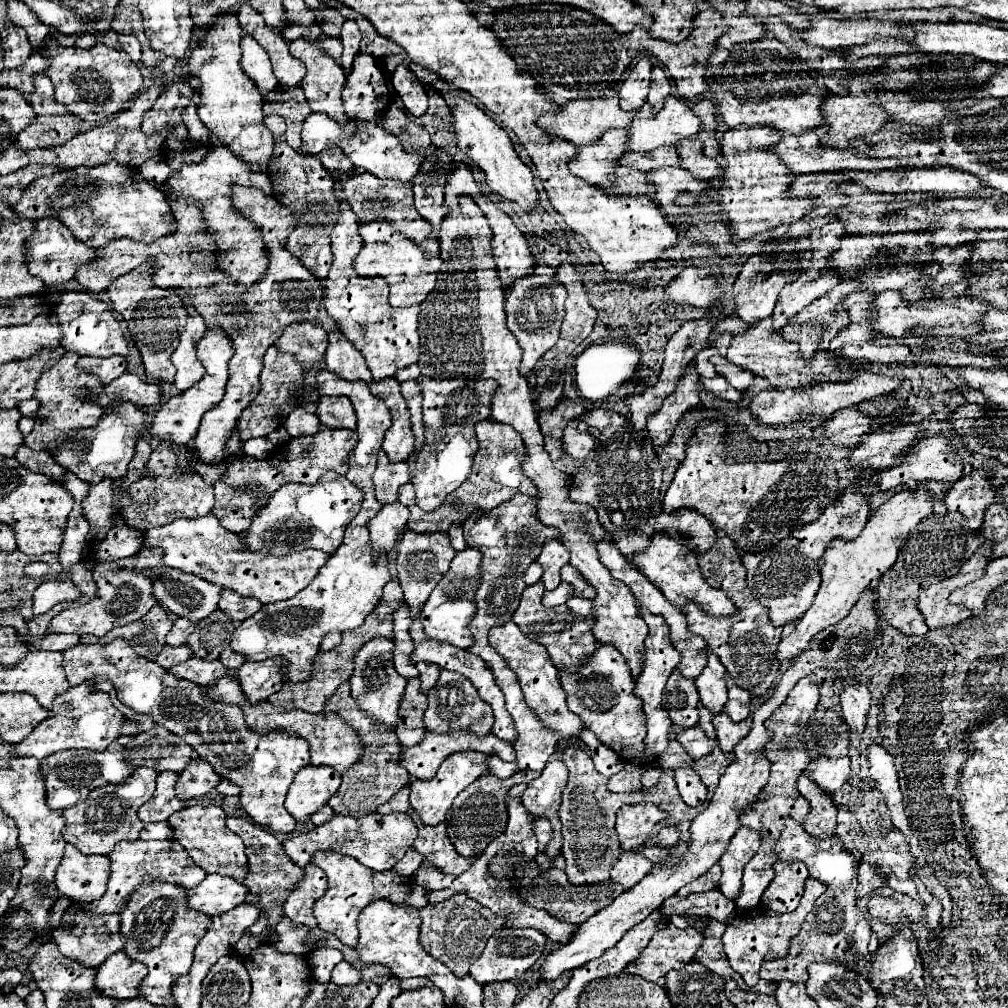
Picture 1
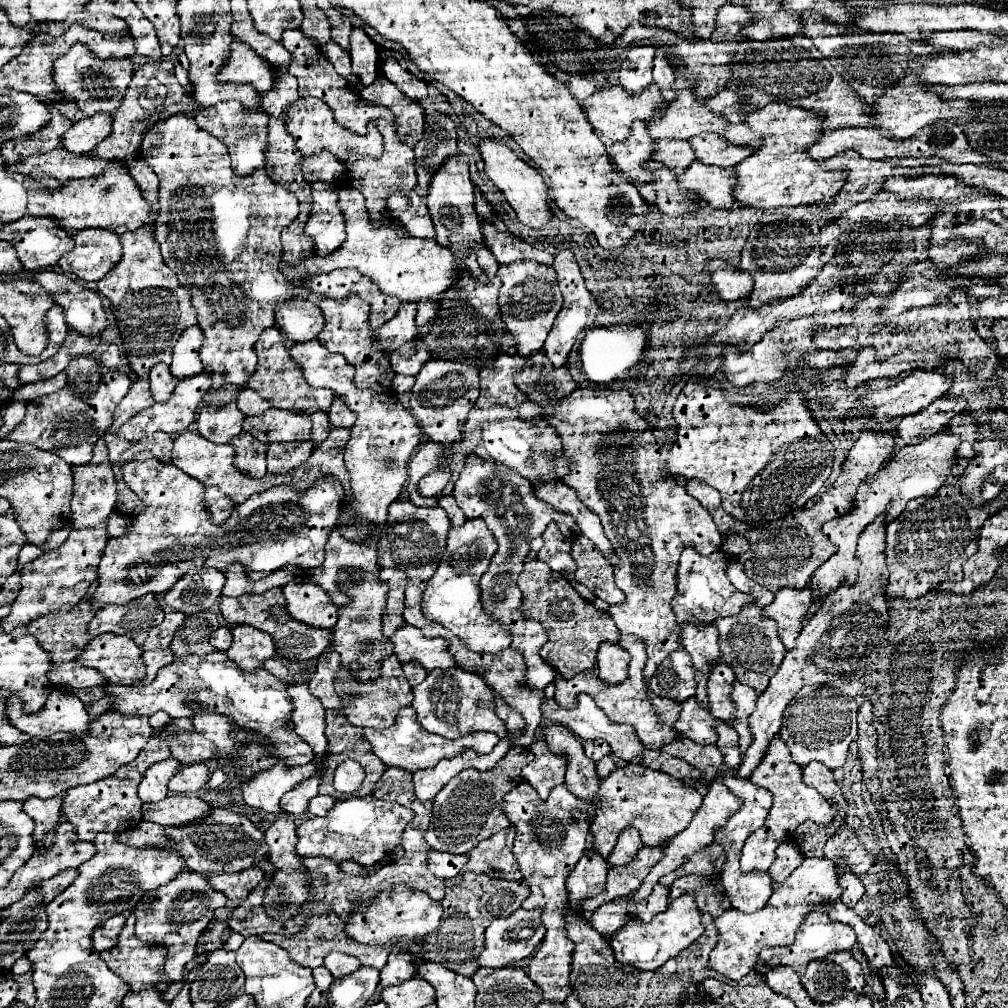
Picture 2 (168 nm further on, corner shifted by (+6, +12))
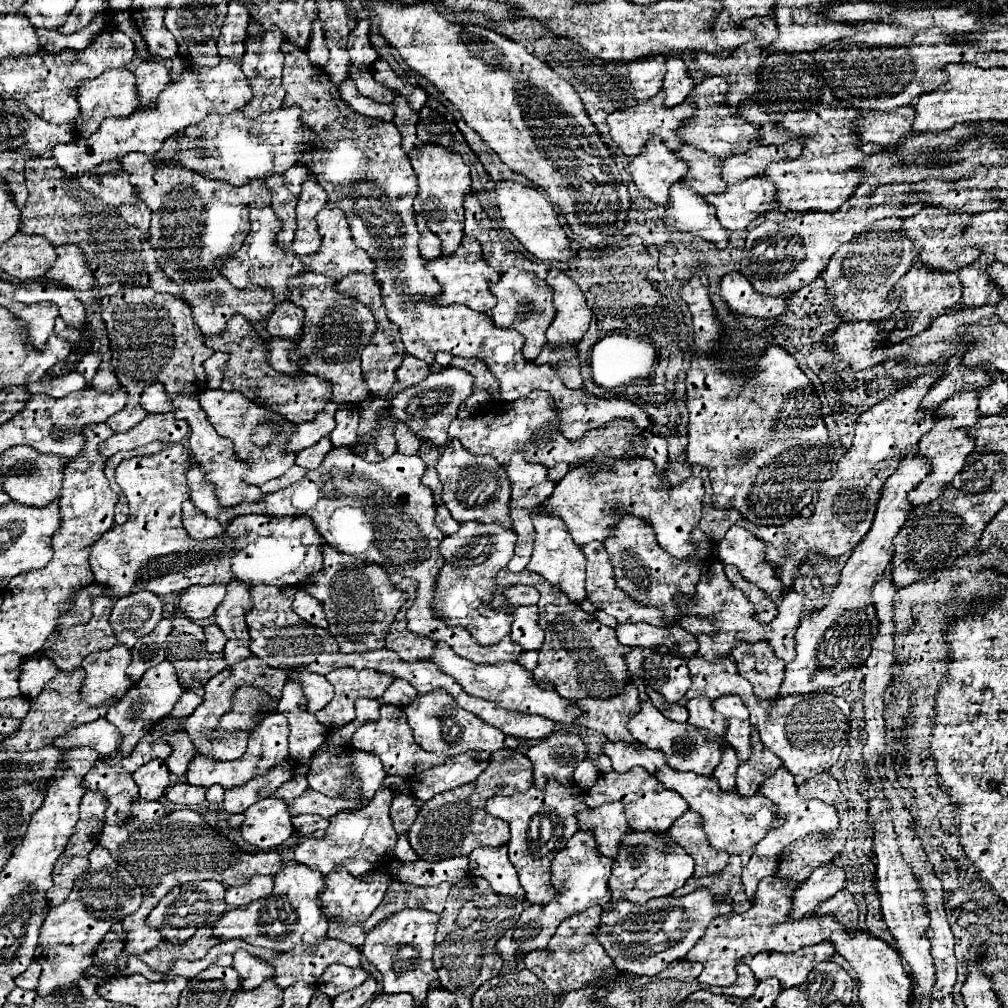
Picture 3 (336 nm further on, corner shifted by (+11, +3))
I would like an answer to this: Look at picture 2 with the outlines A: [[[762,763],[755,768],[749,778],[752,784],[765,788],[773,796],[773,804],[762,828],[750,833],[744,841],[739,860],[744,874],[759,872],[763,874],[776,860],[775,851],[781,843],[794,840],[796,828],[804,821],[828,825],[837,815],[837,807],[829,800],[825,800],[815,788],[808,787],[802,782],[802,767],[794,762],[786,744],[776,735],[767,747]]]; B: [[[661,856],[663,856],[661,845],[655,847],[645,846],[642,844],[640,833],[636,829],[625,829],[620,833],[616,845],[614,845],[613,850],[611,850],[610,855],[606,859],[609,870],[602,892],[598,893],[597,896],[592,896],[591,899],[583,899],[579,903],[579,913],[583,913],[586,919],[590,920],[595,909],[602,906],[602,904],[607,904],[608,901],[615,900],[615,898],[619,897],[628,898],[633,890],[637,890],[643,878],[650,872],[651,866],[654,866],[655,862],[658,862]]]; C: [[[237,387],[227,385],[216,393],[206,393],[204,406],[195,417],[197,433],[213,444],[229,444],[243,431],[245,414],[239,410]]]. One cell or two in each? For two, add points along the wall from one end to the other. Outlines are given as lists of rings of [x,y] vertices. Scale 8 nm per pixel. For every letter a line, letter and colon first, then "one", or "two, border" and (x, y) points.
A: one
B: two, border (642, 844), (630, 861), (625, 864), (609, 867)
C: two, border (235, 399), (224, 405), (205, 404)

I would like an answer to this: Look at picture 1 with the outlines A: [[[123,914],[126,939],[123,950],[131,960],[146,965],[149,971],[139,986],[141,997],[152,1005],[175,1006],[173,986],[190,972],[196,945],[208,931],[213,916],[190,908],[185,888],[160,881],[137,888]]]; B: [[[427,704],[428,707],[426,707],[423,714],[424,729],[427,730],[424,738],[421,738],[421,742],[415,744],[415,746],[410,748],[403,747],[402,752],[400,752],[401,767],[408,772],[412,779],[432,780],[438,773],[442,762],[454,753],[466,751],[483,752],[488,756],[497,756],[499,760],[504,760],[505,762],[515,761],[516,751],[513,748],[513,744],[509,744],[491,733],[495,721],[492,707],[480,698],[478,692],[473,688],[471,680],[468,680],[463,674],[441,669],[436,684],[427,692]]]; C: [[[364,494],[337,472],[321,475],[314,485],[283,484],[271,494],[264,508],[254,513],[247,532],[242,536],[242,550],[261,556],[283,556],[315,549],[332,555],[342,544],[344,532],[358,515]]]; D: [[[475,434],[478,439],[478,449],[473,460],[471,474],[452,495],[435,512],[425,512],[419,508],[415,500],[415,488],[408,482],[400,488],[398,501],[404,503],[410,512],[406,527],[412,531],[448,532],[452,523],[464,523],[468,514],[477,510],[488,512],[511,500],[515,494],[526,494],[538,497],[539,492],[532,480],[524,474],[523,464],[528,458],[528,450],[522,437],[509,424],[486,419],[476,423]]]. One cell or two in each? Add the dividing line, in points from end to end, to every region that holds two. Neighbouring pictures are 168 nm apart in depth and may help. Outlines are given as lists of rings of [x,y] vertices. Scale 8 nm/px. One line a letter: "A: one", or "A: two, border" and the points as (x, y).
A: one
B: two, border (427, 731), (450, 734), (461, 730), (475, 735), (491, 733)
C: one
D: one

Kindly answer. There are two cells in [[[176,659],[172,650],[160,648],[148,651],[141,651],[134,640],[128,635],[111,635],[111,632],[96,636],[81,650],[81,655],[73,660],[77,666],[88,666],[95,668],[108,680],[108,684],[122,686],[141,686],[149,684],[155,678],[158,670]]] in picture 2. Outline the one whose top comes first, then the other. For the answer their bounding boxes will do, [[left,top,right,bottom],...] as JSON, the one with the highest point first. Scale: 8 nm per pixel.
[[72,632,147,686],[142,648,176,685]]

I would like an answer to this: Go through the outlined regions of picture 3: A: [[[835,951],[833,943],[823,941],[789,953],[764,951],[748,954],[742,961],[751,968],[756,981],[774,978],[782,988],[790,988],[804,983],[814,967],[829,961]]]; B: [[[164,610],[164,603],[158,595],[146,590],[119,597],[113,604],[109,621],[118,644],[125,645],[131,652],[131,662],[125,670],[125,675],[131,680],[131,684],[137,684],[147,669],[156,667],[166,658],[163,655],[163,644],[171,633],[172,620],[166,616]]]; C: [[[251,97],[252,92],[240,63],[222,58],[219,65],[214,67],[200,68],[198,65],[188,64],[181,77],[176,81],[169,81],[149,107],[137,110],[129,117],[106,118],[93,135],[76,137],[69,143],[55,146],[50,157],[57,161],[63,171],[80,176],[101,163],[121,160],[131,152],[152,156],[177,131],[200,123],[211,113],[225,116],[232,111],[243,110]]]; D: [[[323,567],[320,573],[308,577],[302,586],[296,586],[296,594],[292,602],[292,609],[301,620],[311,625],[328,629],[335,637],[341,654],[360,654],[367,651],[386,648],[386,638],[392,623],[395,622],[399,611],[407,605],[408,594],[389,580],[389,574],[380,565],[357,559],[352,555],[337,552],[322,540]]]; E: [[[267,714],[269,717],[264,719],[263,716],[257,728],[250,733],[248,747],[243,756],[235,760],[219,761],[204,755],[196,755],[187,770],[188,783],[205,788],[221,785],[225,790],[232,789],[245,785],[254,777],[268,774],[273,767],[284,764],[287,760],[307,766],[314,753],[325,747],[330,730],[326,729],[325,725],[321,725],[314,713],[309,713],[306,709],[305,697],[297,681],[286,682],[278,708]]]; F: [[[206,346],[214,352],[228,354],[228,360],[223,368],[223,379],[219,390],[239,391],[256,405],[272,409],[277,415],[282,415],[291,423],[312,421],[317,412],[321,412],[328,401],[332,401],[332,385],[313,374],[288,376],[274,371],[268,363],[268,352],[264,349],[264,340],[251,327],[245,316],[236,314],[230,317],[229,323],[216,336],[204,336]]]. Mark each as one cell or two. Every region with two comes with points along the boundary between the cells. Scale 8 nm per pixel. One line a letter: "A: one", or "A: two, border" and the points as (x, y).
A: one
B: two, border (165, 616), (148, 633), (130, 650)
C: one
D: two, border (299, 588), (306, 590), (321, 603), (328, 628)
E: two, border (275, 711), (280, 712), (288, 723), (287, 753), (290, 759)
F: one

